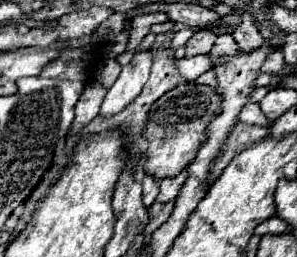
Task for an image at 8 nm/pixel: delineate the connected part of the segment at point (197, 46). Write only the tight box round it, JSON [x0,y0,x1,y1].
[186,30,216,58]

